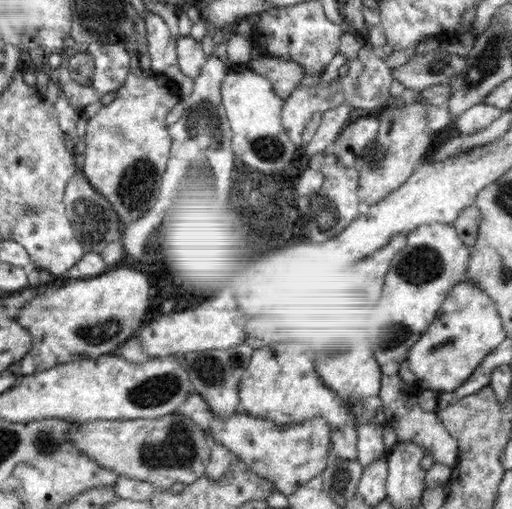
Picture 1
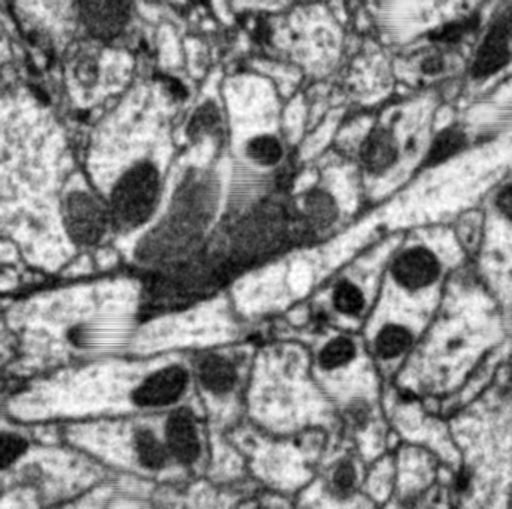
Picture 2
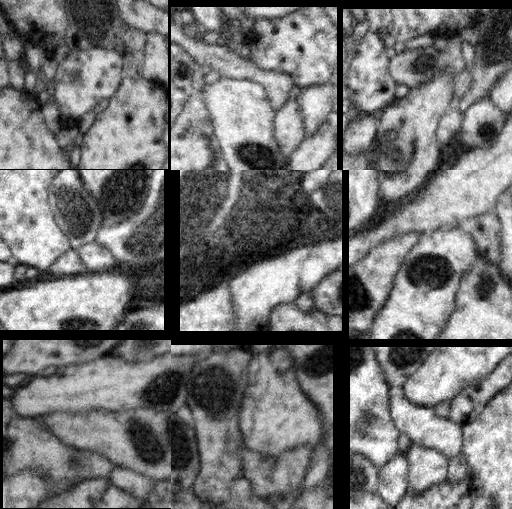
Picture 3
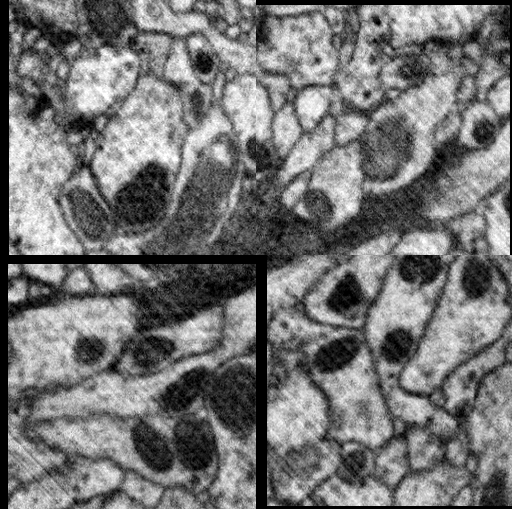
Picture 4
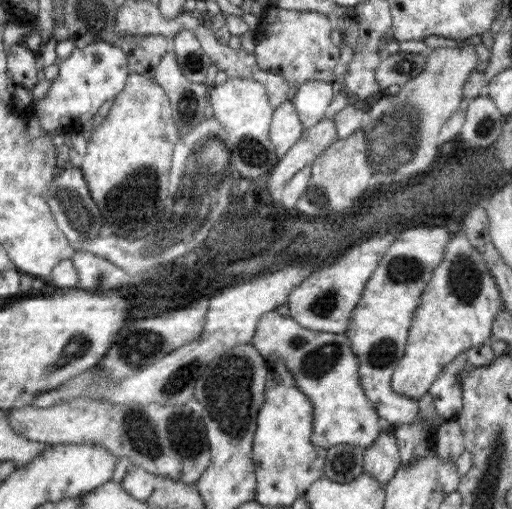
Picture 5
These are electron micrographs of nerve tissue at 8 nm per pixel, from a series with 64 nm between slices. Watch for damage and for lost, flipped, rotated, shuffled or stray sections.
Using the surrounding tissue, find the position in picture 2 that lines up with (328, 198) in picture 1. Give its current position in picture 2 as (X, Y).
(326, 195)

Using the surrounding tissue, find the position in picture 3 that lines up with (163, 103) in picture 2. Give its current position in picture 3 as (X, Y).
(152, 103)

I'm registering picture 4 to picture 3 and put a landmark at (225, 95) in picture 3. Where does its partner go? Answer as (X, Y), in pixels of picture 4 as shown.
(245, 89)

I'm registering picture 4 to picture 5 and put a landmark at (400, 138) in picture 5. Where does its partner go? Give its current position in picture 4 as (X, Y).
(398, 142)

